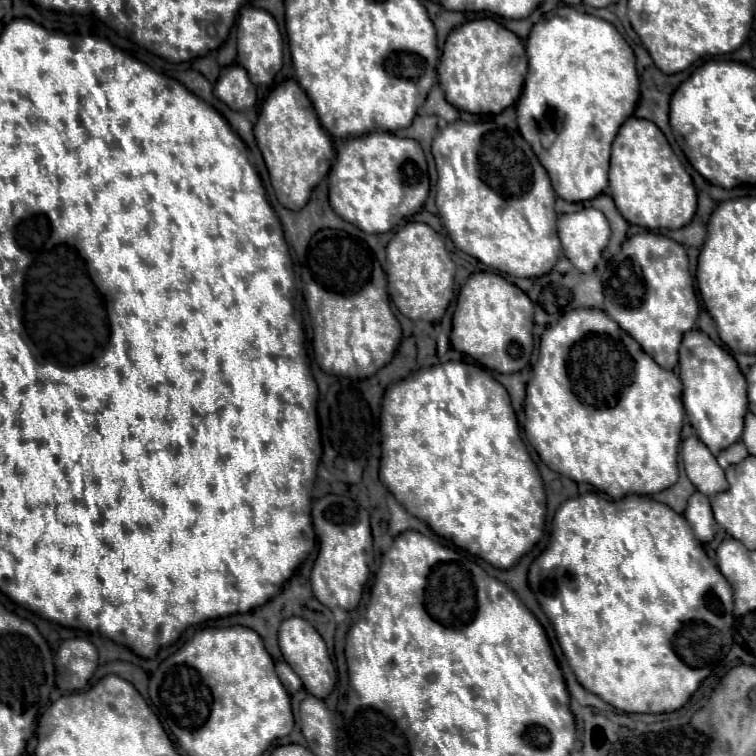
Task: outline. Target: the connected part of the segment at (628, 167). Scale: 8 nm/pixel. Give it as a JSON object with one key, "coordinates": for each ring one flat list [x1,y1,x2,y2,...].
{"coordinates":[[627,119,611,149,609,195,619,213,645,229,679,229,691,221,697,209,697,191,691,175,671,151,659,127,647,119]]}

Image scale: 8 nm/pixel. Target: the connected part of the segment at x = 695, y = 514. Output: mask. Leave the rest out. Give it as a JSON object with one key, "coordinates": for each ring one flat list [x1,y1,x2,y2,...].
{"coordinates":[[695,491,689,499,689,505,685,509,685,519,689,521,693,533,695,533,695,539,701,541,701,543,709,543,713,537,715,537,715,531,717,531,717,523,715,523,715,517,713,517,713,511,709,507,709,499]]}

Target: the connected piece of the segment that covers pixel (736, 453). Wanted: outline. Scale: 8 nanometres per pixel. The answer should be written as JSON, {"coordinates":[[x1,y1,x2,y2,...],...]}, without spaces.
{"coordinates":[[737,441,735,445,723,449,723,451,717,455,717,461,719,461,719,465,721,465,723,469,727,469,729,465,737,465,739,461,743,461,747,455,749,455,749,453,747,453,745,445,743,445,741,441]]}

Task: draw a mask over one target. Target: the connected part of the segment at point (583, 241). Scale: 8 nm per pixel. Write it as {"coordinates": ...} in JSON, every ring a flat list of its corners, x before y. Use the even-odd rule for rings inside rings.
{"coordinates":[[593,207,567,213,559,217,557,231,565,257,579,271,591,273,599,263,611,233,605,215]]}

